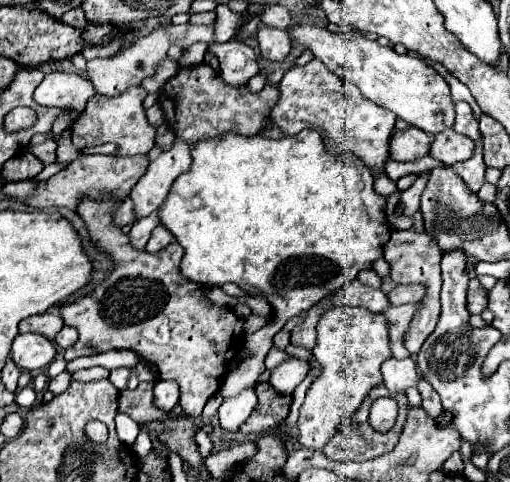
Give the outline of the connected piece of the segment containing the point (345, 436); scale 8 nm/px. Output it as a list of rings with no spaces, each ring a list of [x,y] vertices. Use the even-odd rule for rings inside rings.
[[[395,392],[393,398],[399,404],[399,416],[397,416],[393,430],[389,430],[389,432],[373,430],[373,426],[367,424],[369,408],[361,408],[361,412],[357,412],[357,416],[355,416],[355,422],[359,422],[359,424],[353,424],[347,430],[337,432],[337,436],[335,436],[337,440],[329,440],[329,444],[325,444],[325,448],[323,448],[325,456],[329,456],[331,460],[363,462],[363,460],[371,460],[371,458],[391,452],[399,440],[399,434],[401,434],[401,428],[405,424],[405,416],[409,410],[409,402],[403,392]]]

